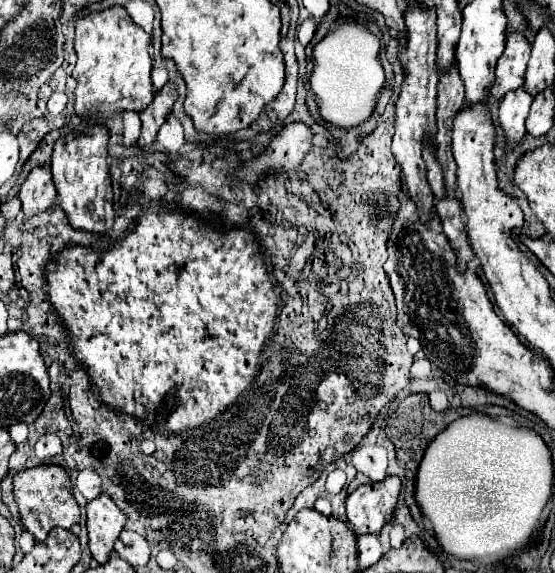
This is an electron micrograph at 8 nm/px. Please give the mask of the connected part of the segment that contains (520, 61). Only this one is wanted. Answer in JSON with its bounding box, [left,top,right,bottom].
[490,32,530,98]

